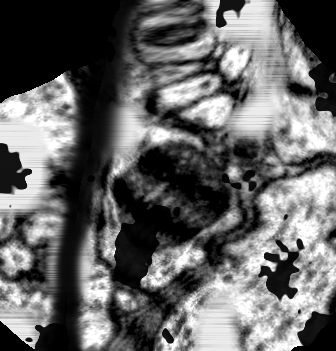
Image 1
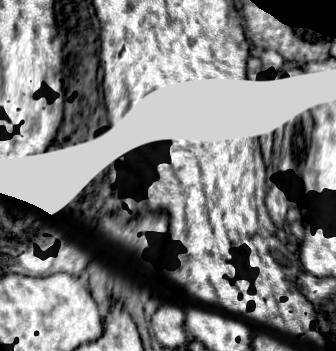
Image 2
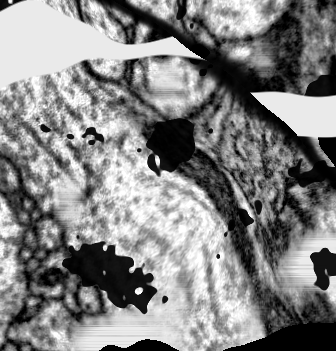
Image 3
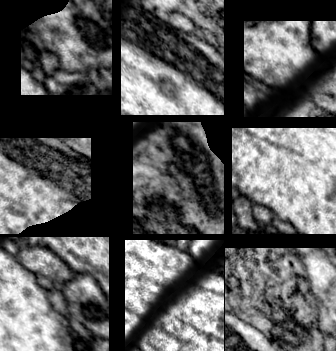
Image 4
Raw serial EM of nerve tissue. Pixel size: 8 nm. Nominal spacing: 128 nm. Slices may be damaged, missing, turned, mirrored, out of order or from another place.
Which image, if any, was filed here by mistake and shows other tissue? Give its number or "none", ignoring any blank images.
none

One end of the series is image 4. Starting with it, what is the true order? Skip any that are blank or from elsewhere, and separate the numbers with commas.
4, 3, 2, 1

